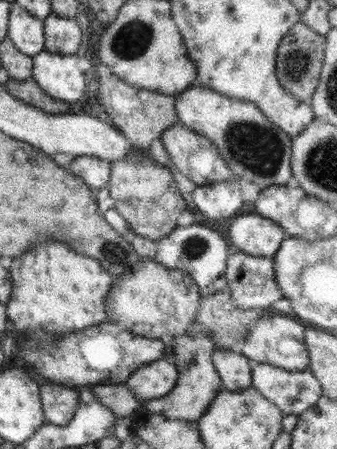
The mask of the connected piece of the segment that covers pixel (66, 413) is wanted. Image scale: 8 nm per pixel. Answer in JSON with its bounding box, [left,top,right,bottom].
[40,385,80,426]

